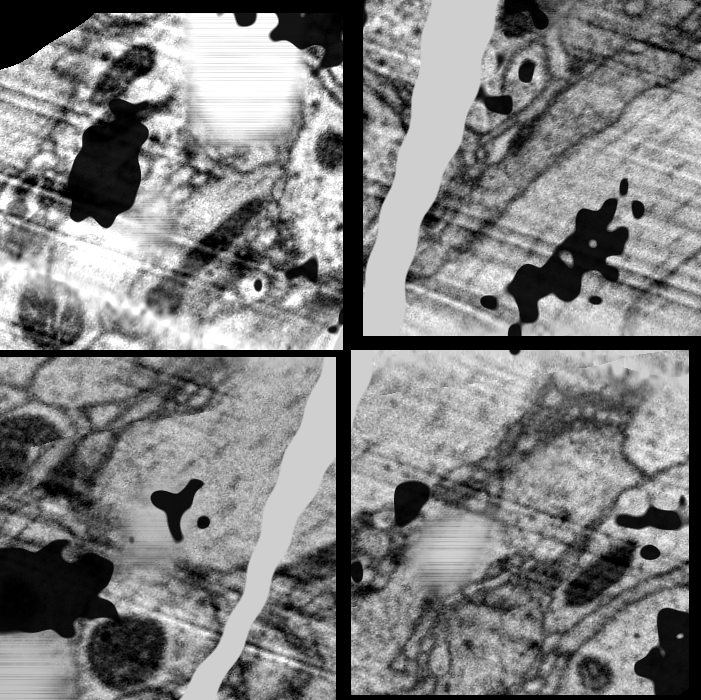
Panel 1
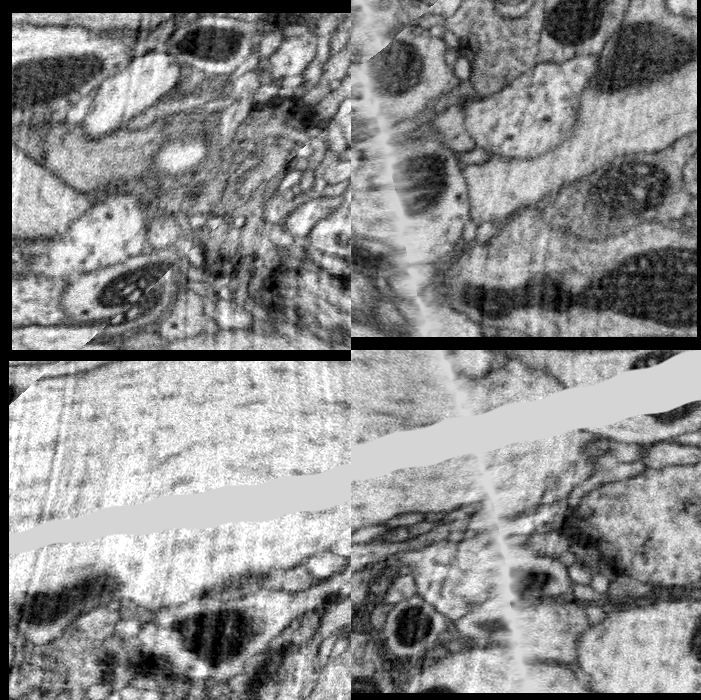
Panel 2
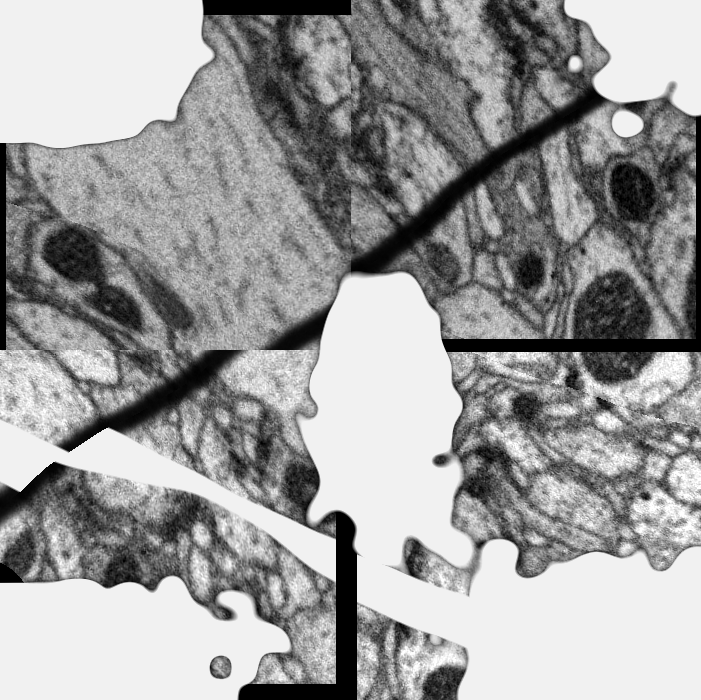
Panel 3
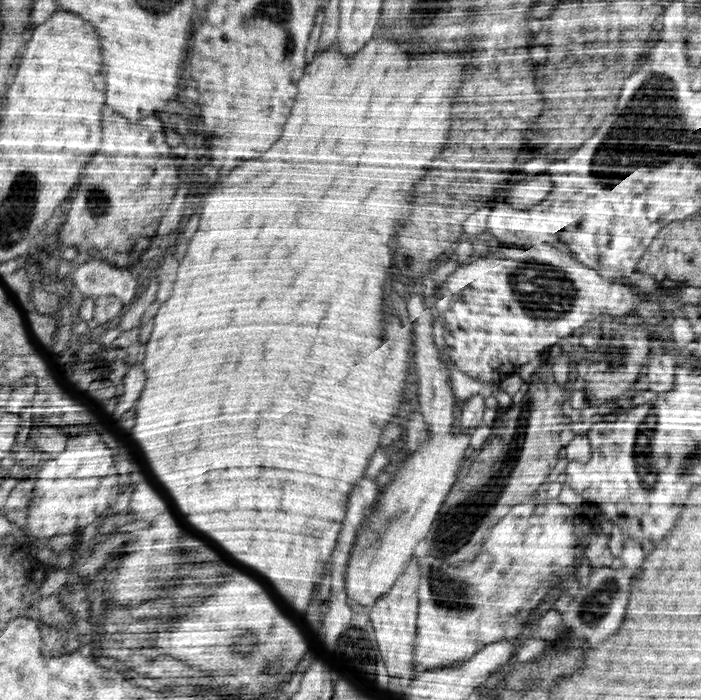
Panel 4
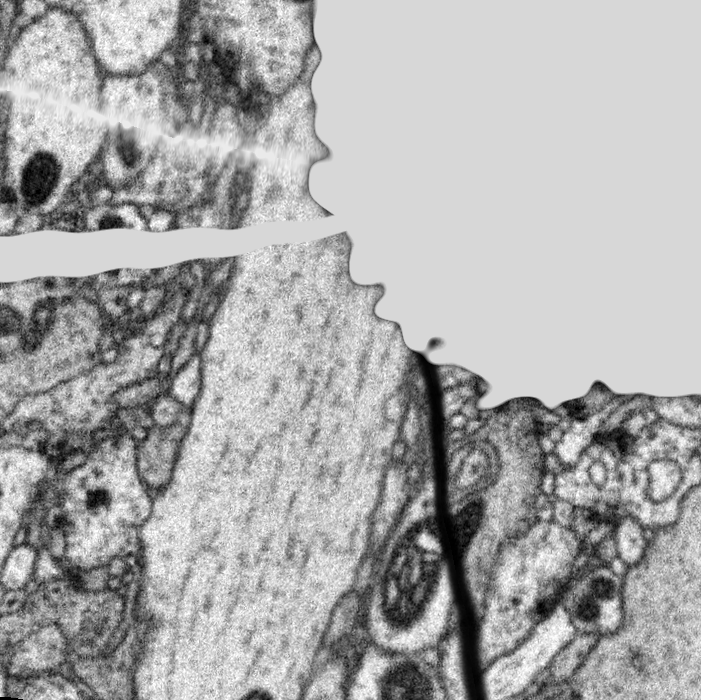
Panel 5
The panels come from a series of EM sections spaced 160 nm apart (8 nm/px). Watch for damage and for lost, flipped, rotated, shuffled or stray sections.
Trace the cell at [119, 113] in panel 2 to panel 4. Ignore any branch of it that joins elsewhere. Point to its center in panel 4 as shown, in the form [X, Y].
[434, 693]

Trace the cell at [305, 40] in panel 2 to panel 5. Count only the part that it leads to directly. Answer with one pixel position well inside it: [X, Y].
[626, 460]

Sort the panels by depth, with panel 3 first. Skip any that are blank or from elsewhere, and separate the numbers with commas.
3, 1, 4, 5, 2

